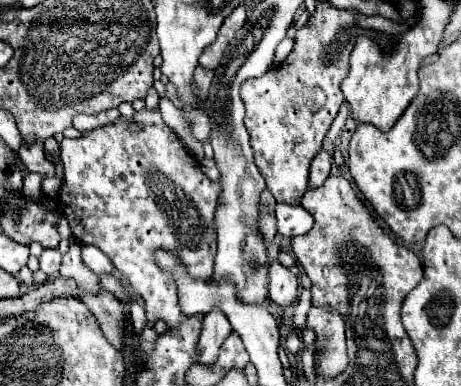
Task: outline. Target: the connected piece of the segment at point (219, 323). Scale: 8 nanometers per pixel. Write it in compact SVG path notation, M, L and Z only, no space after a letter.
M214 307L210 313L206 313L202 323L202 335L198 343L200 351L200 363L214 363L218 355L218 347L222 345L224 337L228 337L232 331L232 325L228 325L228 317Z

